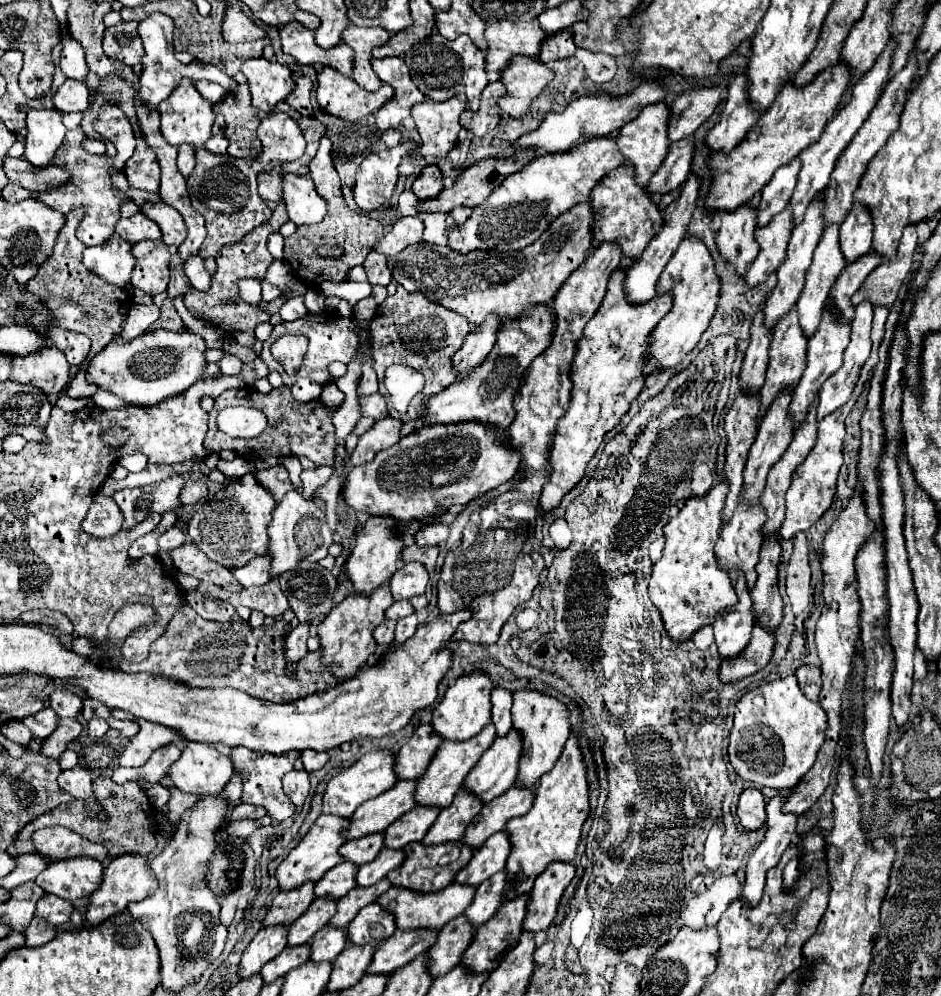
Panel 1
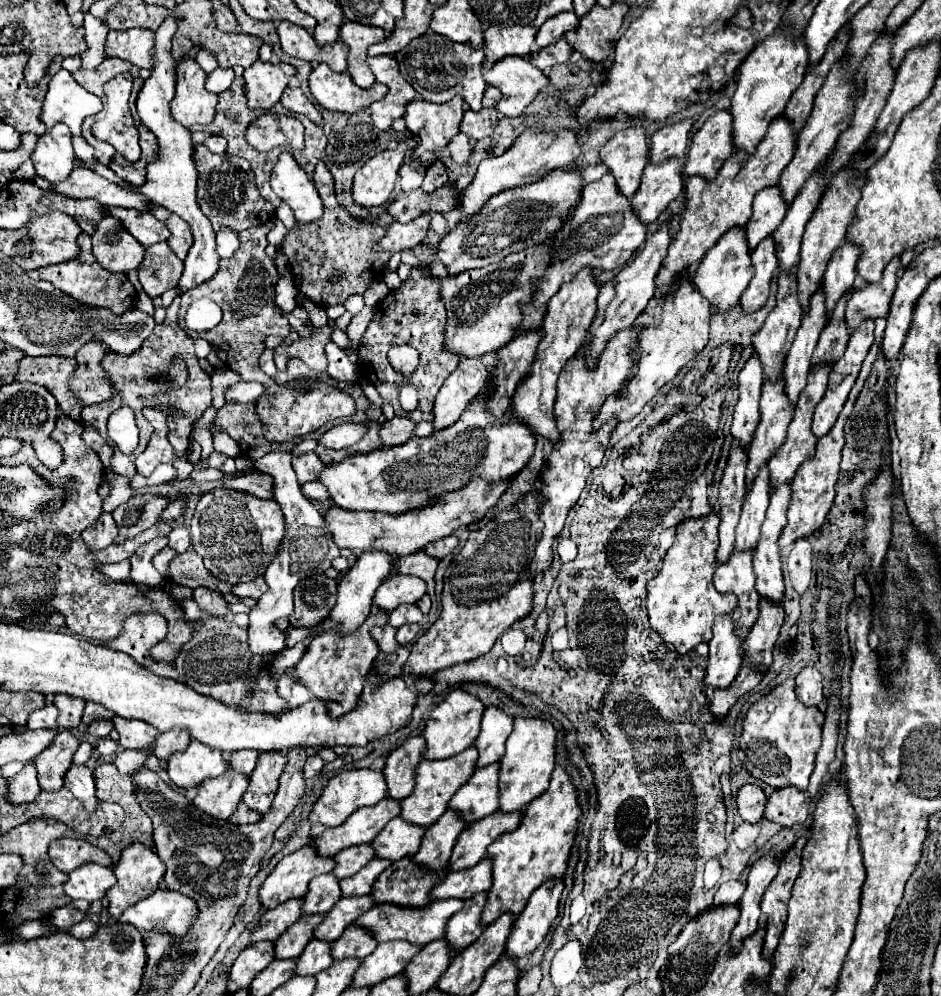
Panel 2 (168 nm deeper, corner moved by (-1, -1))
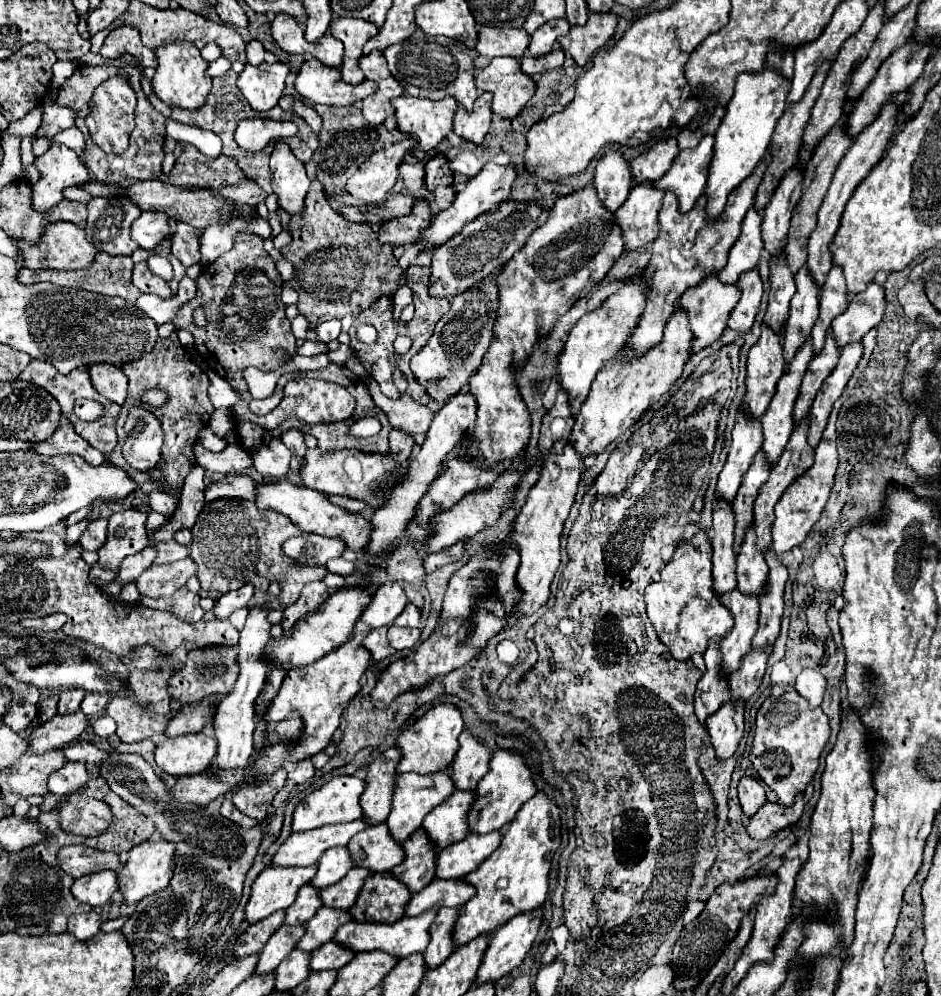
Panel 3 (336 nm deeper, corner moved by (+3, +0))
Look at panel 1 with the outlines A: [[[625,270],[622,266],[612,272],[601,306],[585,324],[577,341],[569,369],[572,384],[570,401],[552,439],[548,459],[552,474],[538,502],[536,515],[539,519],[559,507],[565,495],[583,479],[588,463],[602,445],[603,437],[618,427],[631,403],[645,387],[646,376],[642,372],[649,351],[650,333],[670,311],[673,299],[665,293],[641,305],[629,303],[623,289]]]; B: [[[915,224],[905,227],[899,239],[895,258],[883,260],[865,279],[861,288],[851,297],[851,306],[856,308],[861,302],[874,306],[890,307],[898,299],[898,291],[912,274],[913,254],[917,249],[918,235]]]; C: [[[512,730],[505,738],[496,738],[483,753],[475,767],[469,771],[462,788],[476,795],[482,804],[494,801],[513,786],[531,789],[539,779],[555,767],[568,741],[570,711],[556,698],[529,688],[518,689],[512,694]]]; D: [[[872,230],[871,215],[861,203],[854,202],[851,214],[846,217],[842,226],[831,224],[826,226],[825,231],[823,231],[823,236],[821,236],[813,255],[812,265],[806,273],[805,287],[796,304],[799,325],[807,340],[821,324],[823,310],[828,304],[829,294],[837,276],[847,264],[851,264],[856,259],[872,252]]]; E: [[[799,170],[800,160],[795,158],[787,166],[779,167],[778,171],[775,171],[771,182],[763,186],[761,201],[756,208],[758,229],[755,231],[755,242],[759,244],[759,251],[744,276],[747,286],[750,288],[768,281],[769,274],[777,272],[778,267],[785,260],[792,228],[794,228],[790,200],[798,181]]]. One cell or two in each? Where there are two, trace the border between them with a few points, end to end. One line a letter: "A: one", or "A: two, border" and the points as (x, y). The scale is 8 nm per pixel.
A: one
B: one
C: two, border (512, 730), (518, 732), (521, 742), (514, 785)
D: two, border (839, 226), (838, 245), (847, 263)
E: two, border (789, 206), (777, 213), (768, 223), (758, 228)

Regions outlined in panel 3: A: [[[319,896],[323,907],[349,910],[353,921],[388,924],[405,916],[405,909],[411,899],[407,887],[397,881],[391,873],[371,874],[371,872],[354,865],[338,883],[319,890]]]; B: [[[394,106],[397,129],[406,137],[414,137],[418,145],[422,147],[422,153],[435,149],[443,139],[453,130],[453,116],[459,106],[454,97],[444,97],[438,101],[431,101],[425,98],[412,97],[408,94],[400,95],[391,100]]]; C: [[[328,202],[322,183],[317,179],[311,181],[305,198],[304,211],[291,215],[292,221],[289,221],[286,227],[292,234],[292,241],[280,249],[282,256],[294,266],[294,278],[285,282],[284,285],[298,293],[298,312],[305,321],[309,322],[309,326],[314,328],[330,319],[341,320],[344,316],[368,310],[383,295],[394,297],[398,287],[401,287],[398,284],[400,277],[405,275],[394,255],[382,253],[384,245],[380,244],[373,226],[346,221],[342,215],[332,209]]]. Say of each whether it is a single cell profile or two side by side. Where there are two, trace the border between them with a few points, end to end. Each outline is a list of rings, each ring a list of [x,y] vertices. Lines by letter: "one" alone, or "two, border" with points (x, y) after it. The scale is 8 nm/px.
A: two, border (370, 873), (363, 880), (361, 889), (349, 909)
B: one
C: one

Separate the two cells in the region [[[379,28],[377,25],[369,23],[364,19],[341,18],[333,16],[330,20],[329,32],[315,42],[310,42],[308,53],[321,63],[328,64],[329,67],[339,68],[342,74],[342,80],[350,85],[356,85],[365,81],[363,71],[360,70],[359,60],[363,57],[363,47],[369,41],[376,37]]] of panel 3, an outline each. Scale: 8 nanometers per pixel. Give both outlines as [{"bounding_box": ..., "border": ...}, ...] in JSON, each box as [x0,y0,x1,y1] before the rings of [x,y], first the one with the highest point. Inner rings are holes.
[{"bounding_box":[329,16,379,85],"border":[[[333,16],[329,24],[329,33],[343,43],[343,61],[339,70],[342,80],[350,85],[356,85],[365,81],[363,71],[360,70],[359,60],[363,57],[363,47],[376,37],[379,28],[364,19],[341,18]]]},{"bounding_box":[308,32,343,67],"border":[[[329,32],[315,42],[310,42],[310,47],[308,47],[308,53],[312,57],[319,59],[321,63],[328,64],[329,67],[340,67],[343,61],[343,52],[343,43]]]}]

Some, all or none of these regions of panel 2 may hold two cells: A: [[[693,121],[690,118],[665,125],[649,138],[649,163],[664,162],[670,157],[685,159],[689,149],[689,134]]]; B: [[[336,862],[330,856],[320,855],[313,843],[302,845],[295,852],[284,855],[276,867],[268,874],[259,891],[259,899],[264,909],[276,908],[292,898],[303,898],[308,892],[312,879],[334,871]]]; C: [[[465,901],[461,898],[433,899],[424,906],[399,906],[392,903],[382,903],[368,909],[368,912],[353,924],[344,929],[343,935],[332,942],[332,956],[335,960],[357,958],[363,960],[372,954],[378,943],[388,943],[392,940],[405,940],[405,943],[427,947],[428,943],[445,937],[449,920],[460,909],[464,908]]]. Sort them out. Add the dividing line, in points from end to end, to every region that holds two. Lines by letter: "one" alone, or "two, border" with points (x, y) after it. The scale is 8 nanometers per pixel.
A: one
B: one
C: two, border (354, 923), (366, 927), (378, 942)

